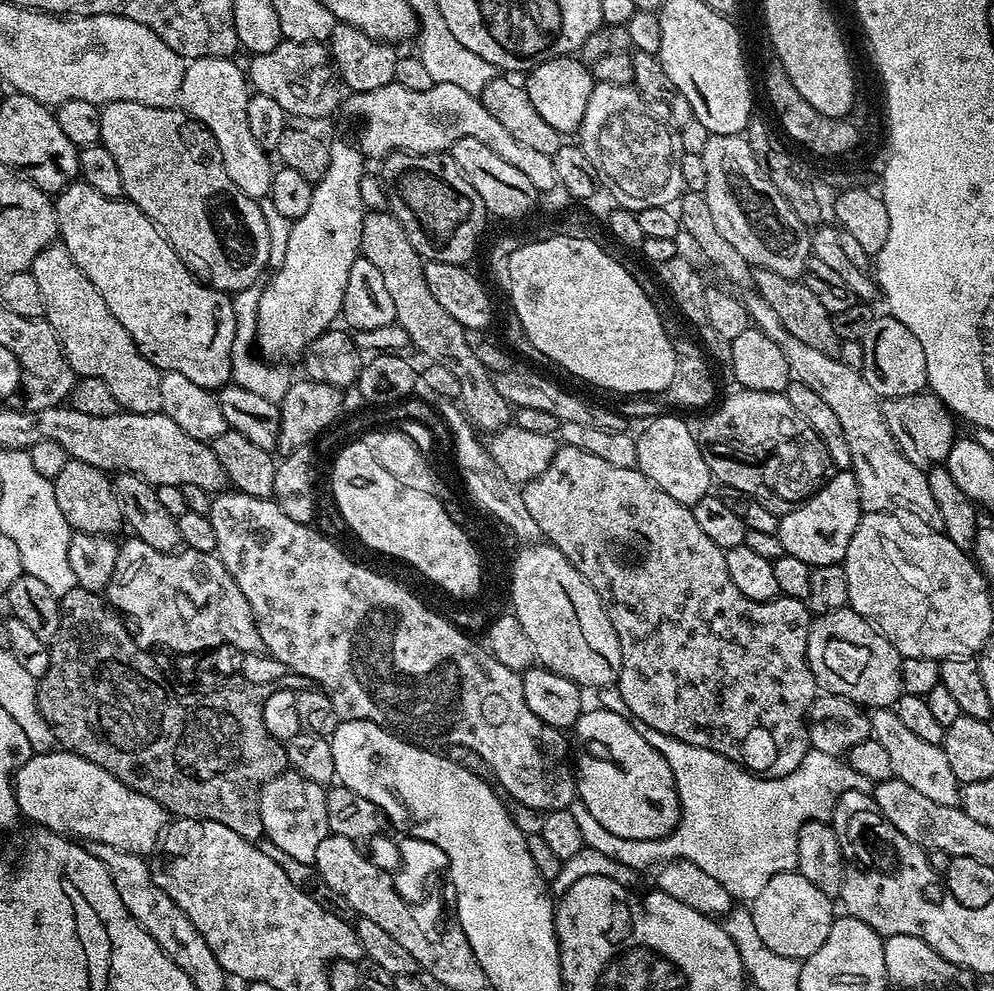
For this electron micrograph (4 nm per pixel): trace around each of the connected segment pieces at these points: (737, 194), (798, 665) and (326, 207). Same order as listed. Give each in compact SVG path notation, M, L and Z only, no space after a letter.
M711 135L703 157L706 168L703 196L719 233L753 269L765 268L774 274L803 277L812 250L809 229L798 220L786 198L760 172L747 139L743 135Z
M560 446L548 469L523 485L522 491L531 517L538 522L541 537L562 550L564 557L579 570L586 582L590 582L590 586L594 586L598 598L604 603L606 614L614 626L614 634L618 634L618 642L622 646L622 670L618 687L622 702L630 706L632 718L642 718L646 726L654 726L654 730L662 730L662 734L678 738L678 742L702 746L702 750L714 750L714 754L722 754L767 780L776 780L798 770L810 751L808 714L818 695L818 685L808 665L808 635L814 616L808 611L807 603L782 595L777 596L774 602L746 598L746 594L734 586L730 570L726 570L725 549L710 542L709 536L698 527L691 507L682 502L674 502L666 490L658 490L658 486L654 486L654 482L650 482L650 478L646 478L646 474L642 474L637 467L614 466L602 458L594 458L594 454L586 454L586 450Z
M332 140L329 143L330 166L320 180L315 181L310 198L310 210L302 218L291 221L288 237L284 240L284 257L280 269L268 285L263 285L258 302L258 326L256 347L259 355L269 362L287 361L287 356L299 357L309 342L337 323L341 315L342 298L346 294L346 278L350 278L350 266L354 266L362 242L362 222L365 207L359 189L360 179L366 174L366 157L355 143Z

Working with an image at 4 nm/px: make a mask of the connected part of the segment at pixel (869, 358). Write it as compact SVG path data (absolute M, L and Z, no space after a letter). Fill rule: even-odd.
M890 314L877 315L872 321L870 330L863 338L865 350L864 377L866 386L884 400L894 400L899 396L913 396L928 388L926 378L926 353L922 351L922 342L906 330Z

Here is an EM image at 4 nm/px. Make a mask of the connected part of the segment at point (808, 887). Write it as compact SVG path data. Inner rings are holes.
M798 870L776 874L766 882L765 889L750 902L749 912L762 942L774 954L803 961L826 942L836 917L833 899L823 894Z

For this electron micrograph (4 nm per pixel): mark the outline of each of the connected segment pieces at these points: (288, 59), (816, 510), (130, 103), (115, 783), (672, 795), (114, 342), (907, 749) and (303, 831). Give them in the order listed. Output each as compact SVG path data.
M281 39L274 50L252 56L249 61L246 64L249 85L255 91L266 94L266 98L274 98L274 102L278 102L289 117L305 116L308 120L316 120L341 107L342 84L325 45Z
M840 470L809 500L795 505L792 511L779 517L778 535L787 555L802 558L802 562L811 564L813 568L840 564L850 546L850 538L854 538L861 515L856 476L850 470Z
M115 100L103 105L100 113L100 143L110 150L122 173L124 196L152 220L177 254L185 258L193 256L204 263L211 287L229 294L253 287L272 256L272 232L261 205L230 182L230 174L226 174L222 162L222 150L218 150L218 142L207 126L199 124L179 107L155 108L133 100Z
M73 752L35 753L16 771L14 787L16 805L23 819L33 820L41 829L80 842L92 840L93 845L105 844L147 857L162 840L166 828L164 807L154 802L154 798L138 794L138 790L114 778L114 774L102 770L102 766Z
M599 706L589 707L581 712L574 725L574 733L576 732L576 740L574 736L574 744L580 747L580 757L575 757L574 771L578 777L578 798L586 806L586 810L590 810L592 817L602 826L606 826L606 830L610 830L610 834L618 834L618 838L622 838L625 842L643 842L646 840L662 840L669 836L680 822L680 799L678 798L678 790L674 782L674 774L670 770L670 762L666 762L666 758L662 758L662 754L658 754L658 750L654 750L654 746L650 746L650 742L646 742L646 738L641 738L638 730L634 730L631 720L621 718L619 714L614 714L611 710Z
M57 242L42 250L38 258L34 258L30 271L42 290L43 319L55 330L56 337L60 339L60 348L77 377L102 378L125 412L159 412L162 406L160 369L141 354L134 338L126 334L126 326L122 326L122 322L110 314L106 298L102 298L94 282L82 274L63 244Z
M892 708L871 709L870 732L890 753L890 766L895 779L906 782L906 786L914 786L914 790L918 790L924 797L938 802L938 806L960 807L962 785L958 778L954 778L954 770L950 770L950 761L941 745L918 738L918 734L913 734Z
M285 770L260 789L260 817L264 836L274 846L278 846L278 850L286 850L290 858L315 865L322 838L330 834L326 818L327 797L325 785L310 782L310 778L302 778L302 774Z

